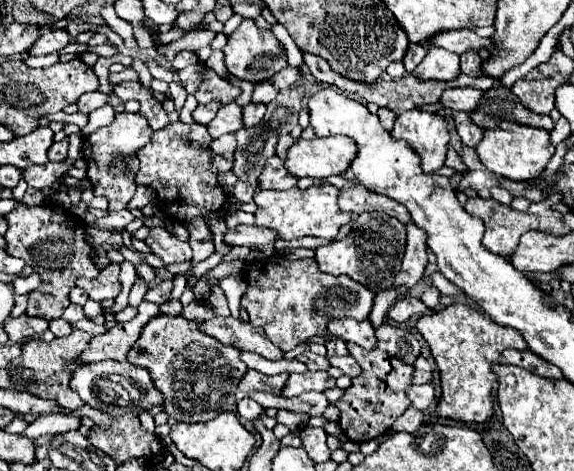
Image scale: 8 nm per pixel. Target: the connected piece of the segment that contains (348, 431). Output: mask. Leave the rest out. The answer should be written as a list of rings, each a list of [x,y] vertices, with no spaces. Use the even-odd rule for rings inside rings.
[[[346,343],[348,353],[360,363],[362,373],[352,379],[352,385],[344,395],[334,403],[340,409],[340,429],[350,441],[364,443],[376,437],[382,437],[390,425],[410,407],[406,389],[412,385],[412,365],[402,363],[400,359],[388,355],[380,349],[364,349],[356,343]]]

